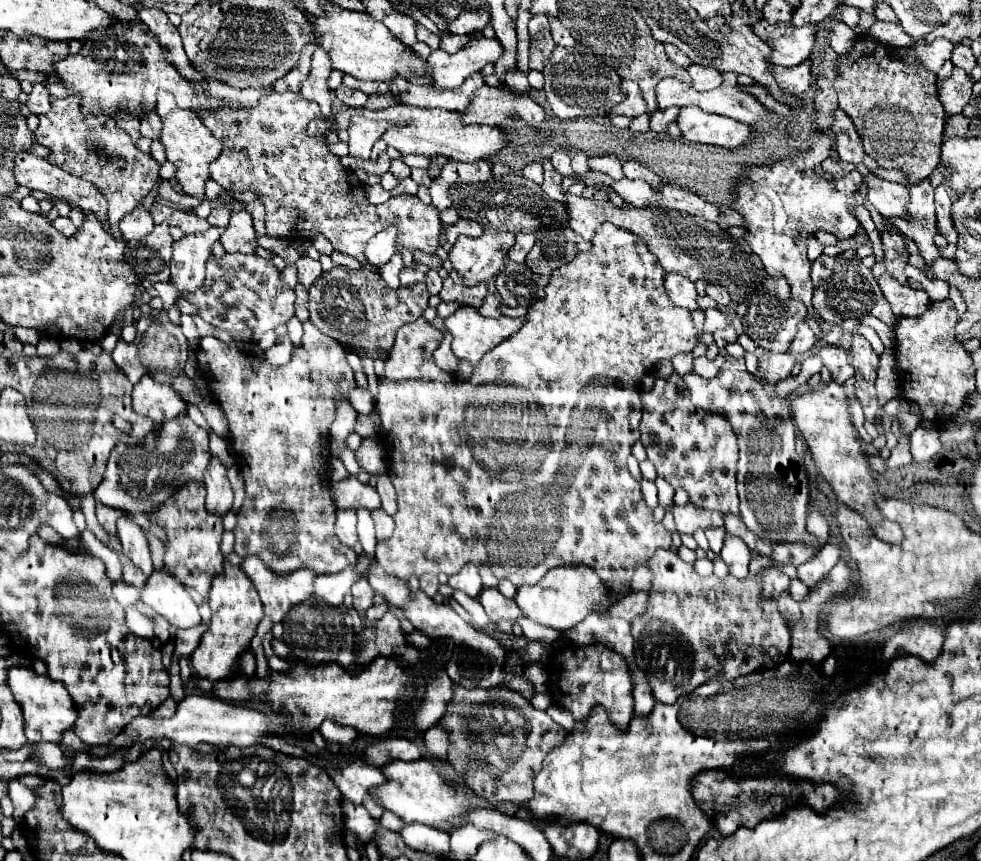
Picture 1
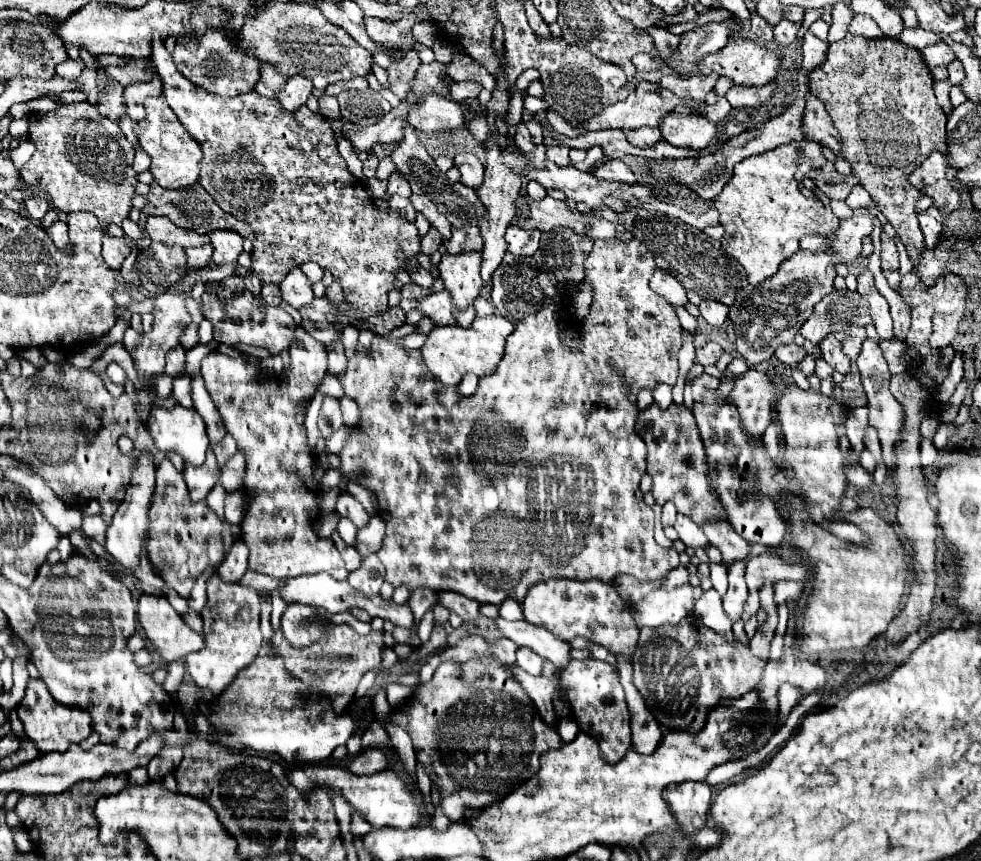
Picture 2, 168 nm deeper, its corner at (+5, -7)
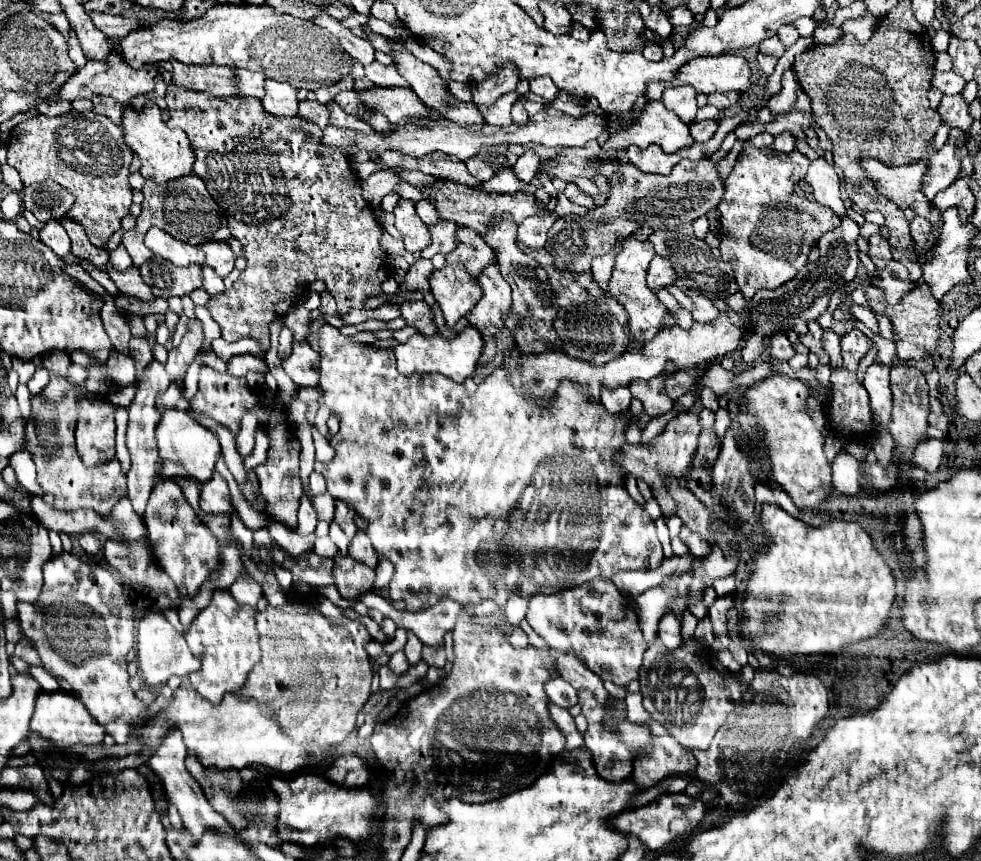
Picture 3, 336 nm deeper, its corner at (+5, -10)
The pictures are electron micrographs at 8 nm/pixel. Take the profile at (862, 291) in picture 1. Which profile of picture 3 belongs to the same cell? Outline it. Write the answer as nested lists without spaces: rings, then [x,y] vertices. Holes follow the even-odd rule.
[[[811,322],[809,324],[809,332],[805,336],[801,336],[801,344],[805,344],[813,354],[819,356],[821,364],[829,364],[829,356],[823,352],[823,344],[821,344],[821,336],[823,336],[823,328],[819,326],[819,322]]]

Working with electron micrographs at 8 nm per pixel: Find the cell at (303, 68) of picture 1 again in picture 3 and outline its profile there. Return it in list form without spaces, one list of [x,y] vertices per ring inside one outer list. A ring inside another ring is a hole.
[[[237,72],[237,80],[241,96],[253,96],[259,100],[265,96],[265,76],[261,76],[261,72]]]

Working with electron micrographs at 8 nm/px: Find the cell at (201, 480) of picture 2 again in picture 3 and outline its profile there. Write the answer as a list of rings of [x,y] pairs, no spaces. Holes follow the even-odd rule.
[[[217,470],[213,472],[209,480],[201,482],[199,506],[203,512],[209,512],[209,514],[229,514],[231,512],[229,488],[227,488],[225,478]]]

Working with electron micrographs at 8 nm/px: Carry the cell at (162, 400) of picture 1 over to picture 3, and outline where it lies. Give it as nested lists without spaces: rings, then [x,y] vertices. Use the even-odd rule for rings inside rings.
[[[169,408],[163,412],[161,422],[155,428],[155,436],[157,436],[157,446],[159,446],[159,454],[165,460],[177,462],[179,466],[183,466],[187,470],[187,474],[199,482],[209,480],[213,468],[215,468],[215,460],[221,454],[221,446],[217,436],[207,430],[205,426],[201,426],[199,422],[195,422],[187,410],[181,408]]]

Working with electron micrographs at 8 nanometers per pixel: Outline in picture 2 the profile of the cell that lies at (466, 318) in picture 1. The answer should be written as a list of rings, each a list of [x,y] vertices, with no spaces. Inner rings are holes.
[[[499,315],[477,317],[469,329],[461,329],[457,325],[433,327],[427,335],[425,345],[421,347],[421,357],[427,369],[443,383],[443,385],[459,385],[465,373],[487,375],[493,373],[497,363],[503,357],[505,339],[513,331],[513,323]]]

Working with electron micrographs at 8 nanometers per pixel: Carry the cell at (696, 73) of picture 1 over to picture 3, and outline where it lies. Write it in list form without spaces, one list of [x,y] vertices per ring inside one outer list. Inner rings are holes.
[[[677,86],[677,88],[665,88],[663,90],[663,106],[671,112],[675,112],[681,120],[687,124],[695,118],[699,106],[697,106],[697,92],[691,86]]]

